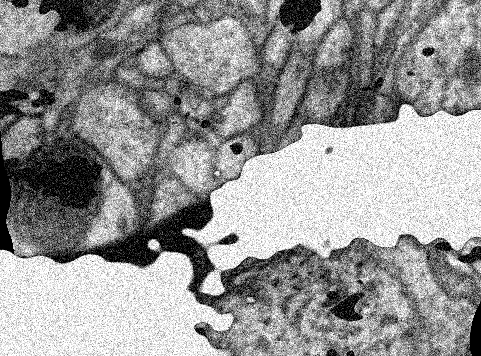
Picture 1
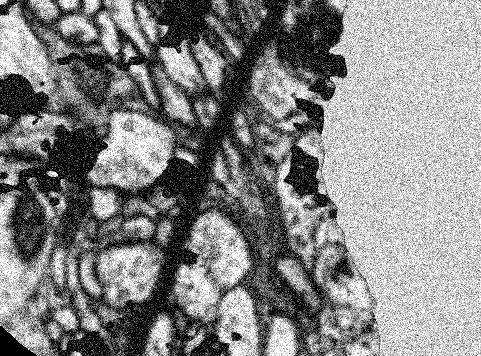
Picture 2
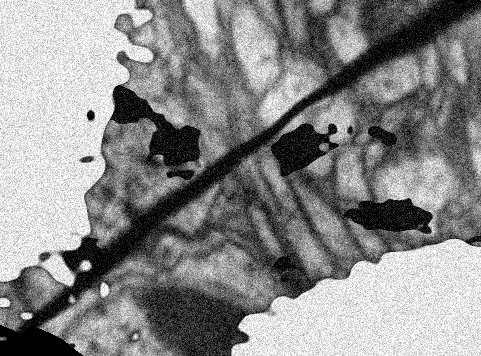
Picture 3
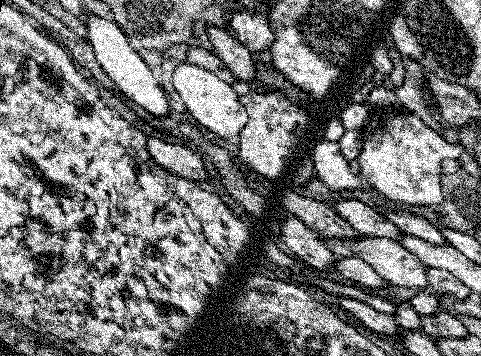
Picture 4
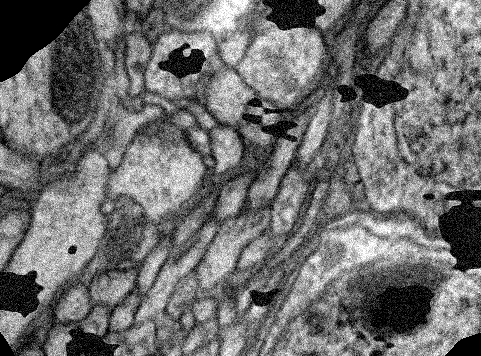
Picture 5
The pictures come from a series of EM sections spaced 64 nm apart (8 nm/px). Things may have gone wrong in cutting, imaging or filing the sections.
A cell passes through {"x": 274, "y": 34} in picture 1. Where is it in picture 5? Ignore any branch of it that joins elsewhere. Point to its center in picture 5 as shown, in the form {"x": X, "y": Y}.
{"x": 230, "y": 198}

